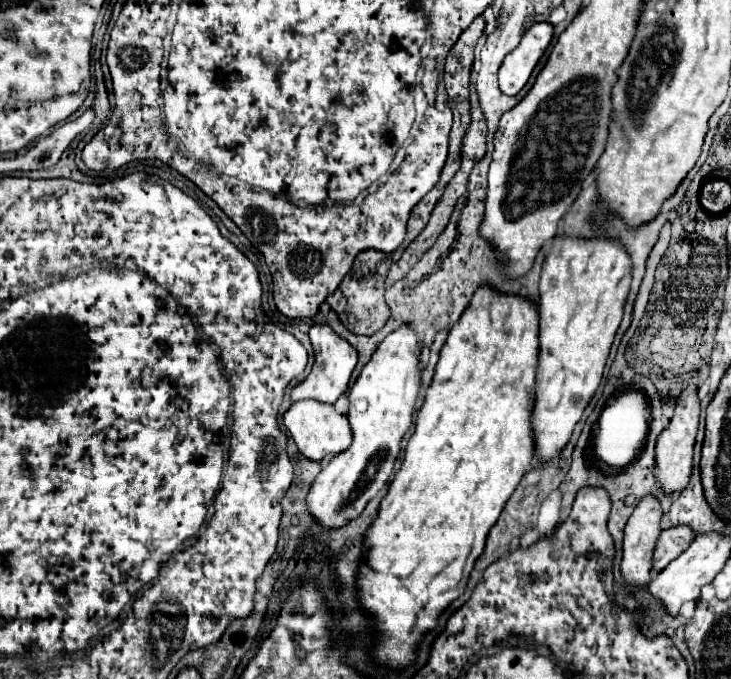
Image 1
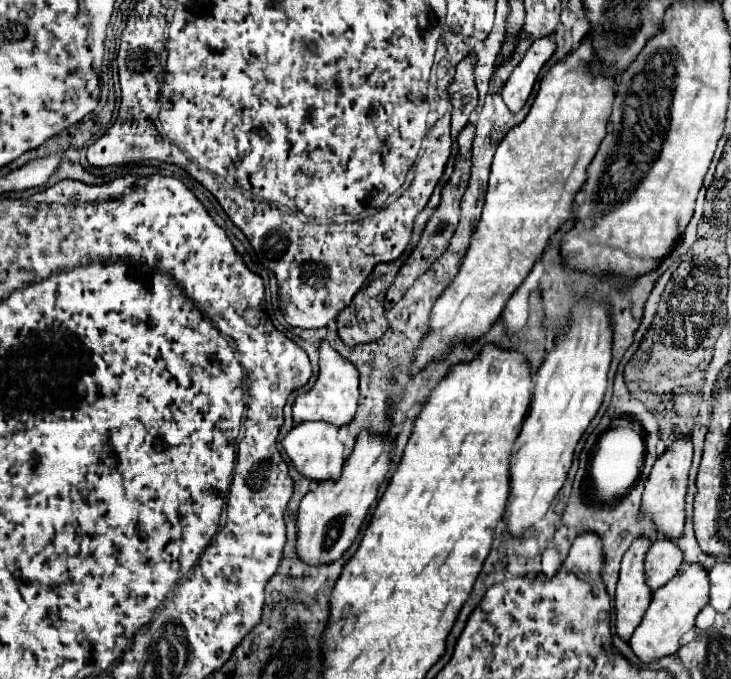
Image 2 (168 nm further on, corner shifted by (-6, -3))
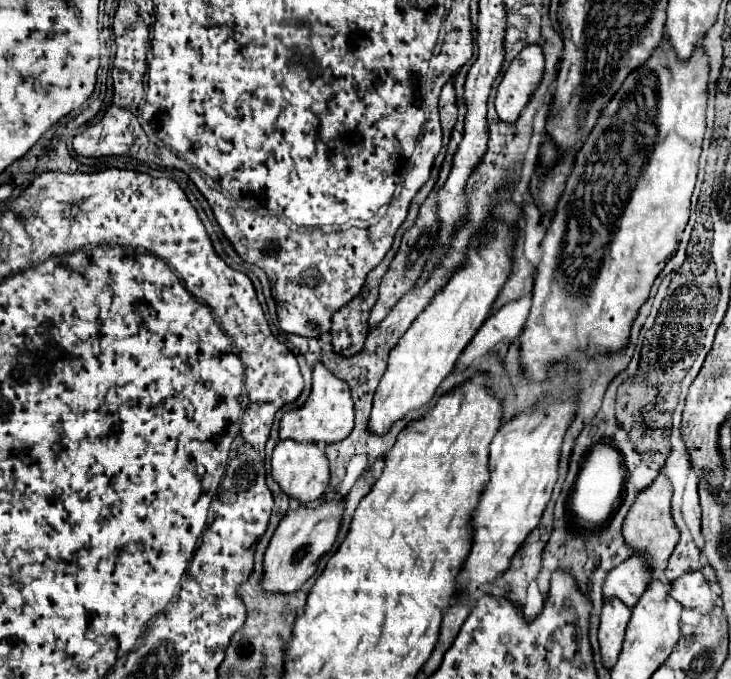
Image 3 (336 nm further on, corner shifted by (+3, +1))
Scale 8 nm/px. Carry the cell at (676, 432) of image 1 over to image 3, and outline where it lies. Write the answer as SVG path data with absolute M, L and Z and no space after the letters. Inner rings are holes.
M659 472L657 478L637 494L623 522L623 536L627 538L629 546L633 546L635 552L647 554L651 558L653 578L657 578L665 570L667 560L679 542L679 528L671 514L671 496L673 496L673 484L663 472Z

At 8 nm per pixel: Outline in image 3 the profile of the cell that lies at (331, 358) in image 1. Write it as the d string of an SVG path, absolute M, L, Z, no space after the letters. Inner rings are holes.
M317 362L313 368L313 386L311 394L299 408L287 410L281 418L279 438L291 438L299 442L337 442L351 434L353 430L353 400L351 400L351 388L347 382L331 374L323 362Z

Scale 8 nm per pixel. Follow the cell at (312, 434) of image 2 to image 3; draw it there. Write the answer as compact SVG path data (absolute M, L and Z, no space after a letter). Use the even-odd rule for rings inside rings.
M279 440L271 458L271 474L285 494L301 504L319 500L329 486L329 460L325 454L323 442L297 442L297 440Z

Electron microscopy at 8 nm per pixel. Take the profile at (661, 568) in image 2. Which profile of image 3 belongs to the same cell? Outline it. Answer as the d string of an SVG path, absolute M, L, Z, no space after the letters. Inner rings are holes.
M633 554L623 564L619 564L607 580L603 582L603 596L615 596L623 600L629 608L637 604L651 580L651 560L643 554Z

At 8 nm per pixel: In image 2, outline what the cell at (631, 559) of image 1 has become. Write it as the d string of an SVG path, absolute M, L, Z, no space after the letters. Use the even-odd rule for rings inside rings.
M636 540L622 558L620 578L614 596L614 630L622 640L630 640L632 632L638 628L648 604L650 588L644 582L644 558L650 548L650 540Z

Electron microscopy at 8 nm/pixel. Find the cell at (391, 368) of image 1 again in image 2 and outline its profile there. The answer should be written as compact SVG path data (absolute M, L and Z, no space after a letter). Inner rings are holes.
M360 434L356 440L352 456L346 460L342 468L342 476L338 482L320 482L314 490L310 490L298 508L296 528L296 556L310 566L322 566L324 562L336 562L344 552L352 546L370 504L378 496L378 486L386 478L390 470L390 456L394 452L394 444L384 442L386 436L374 438L368 434Z

